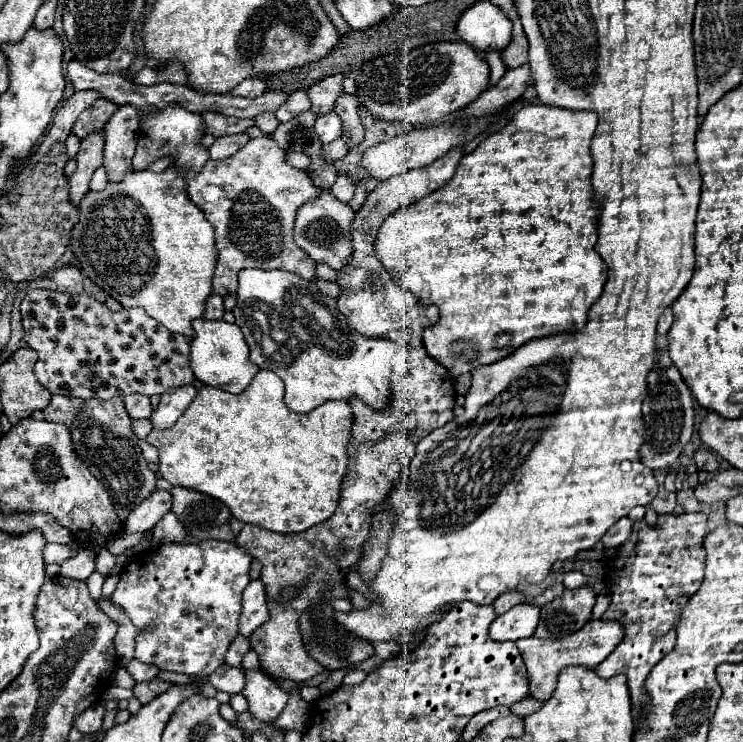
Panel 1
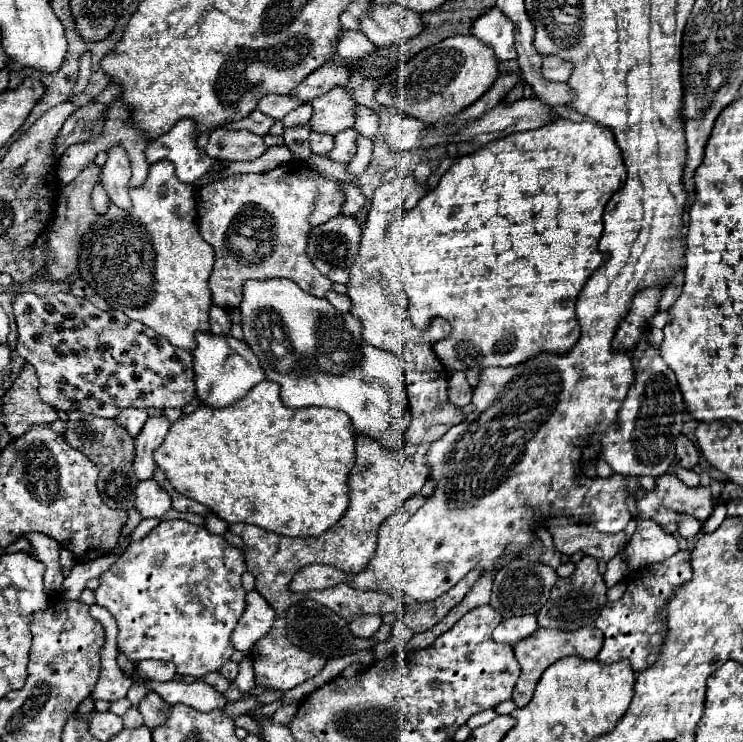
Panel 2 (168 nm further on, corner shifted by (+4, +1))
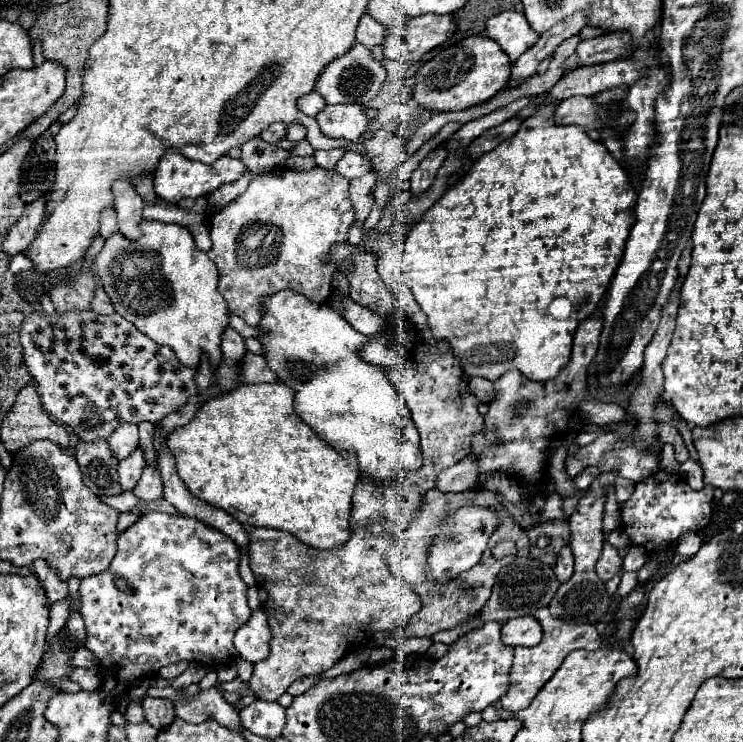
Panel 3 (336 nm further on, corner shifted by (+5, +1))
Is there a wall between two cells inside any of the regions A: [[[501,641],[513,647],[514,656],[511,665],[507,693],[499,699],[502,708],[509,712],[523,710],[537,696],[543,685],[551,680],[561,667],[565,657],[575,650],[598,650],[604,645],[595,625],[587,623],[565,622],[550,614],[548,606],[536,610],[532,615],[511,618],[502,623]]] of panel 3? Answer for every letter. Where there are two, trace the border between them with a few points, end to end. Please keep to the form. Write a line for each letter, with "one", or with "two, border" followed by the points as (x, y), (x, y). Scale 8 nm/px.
A: two, border (531, 615), (542, 627), (540, 641), (537, 645), (515, 645), (513, 647)

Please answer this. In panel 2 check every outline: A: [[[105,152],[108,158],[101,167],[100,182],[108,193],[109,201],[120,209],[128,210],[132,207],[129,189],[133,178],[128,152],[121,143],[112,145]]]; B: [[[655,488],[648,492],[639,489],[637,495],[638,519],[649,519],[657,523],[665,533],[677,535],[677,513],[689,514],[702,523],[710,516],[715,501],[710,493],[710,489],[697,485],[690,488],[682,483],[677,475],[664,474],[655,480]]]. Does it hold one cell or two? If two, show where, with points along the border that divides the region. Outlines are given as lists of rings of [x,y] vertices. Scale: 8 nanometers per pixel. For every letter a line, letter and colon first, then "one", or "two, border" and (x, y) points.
A: one
B: one

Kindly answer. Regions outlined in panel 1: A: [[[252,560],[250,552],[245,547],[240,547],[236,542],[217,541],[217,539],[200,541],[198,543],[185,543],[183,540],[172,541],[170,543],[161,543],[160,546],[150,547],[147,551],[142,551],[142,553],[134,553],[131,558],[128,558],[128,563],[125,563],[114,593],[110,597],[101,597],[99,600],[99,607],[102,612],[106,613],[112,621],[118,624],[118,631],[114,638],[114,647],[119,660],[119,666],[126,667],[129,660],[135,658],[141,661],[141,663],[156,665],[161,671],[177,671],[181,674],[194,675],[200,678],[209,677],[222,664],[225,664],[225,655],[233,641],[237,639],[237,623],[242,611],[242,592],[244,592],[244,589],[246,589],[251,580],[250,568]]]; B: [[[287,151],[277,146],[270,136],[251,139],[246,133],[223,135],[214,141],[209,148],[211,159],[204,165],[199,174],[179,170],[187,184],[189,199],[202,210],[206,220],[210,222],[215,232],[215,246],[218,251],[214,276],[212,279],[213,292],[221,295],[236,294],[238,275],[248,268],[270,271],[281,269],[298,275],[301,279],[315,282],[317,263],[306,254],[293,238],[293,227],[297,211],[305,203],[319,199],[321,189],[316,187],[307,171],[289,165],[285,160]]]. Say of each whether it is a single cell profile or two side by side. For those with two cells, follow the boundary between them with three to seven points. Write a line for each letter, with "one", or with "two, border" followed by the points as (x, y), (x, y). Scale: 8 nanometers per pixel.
A: two, border (108, 598), (122, 609), (135, 628), (135, 657)
B: two, border (251, 139), (234, 154), (225, 158), (211, 159)

